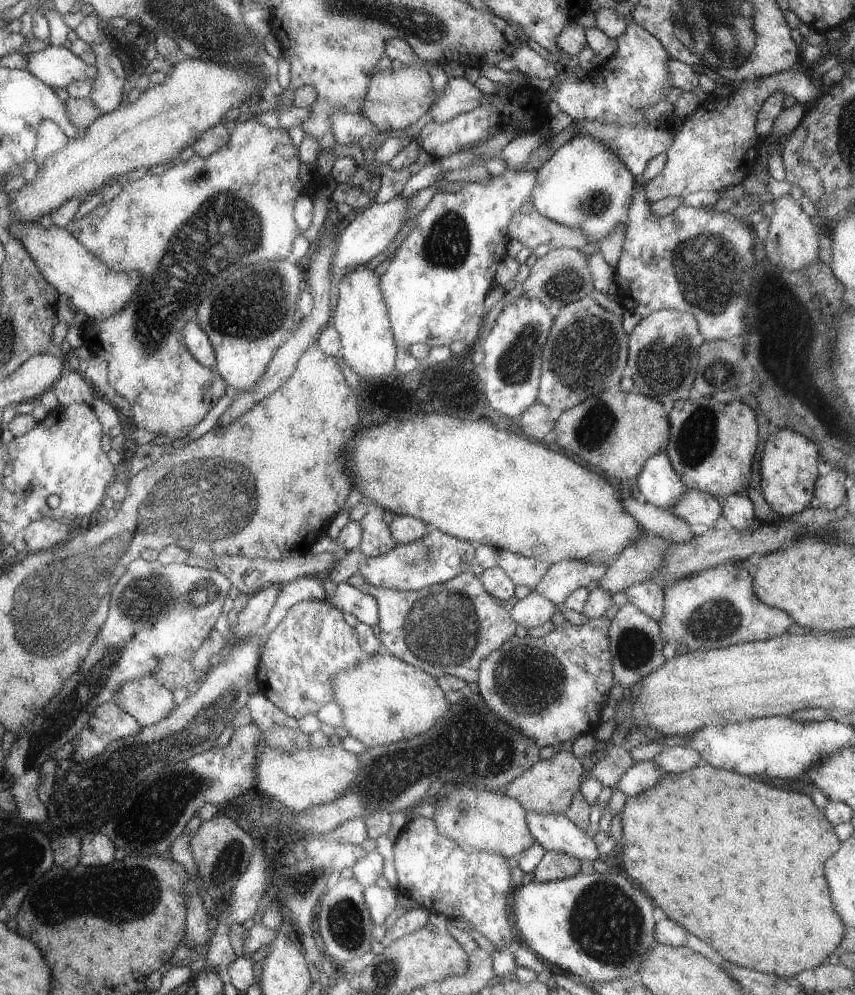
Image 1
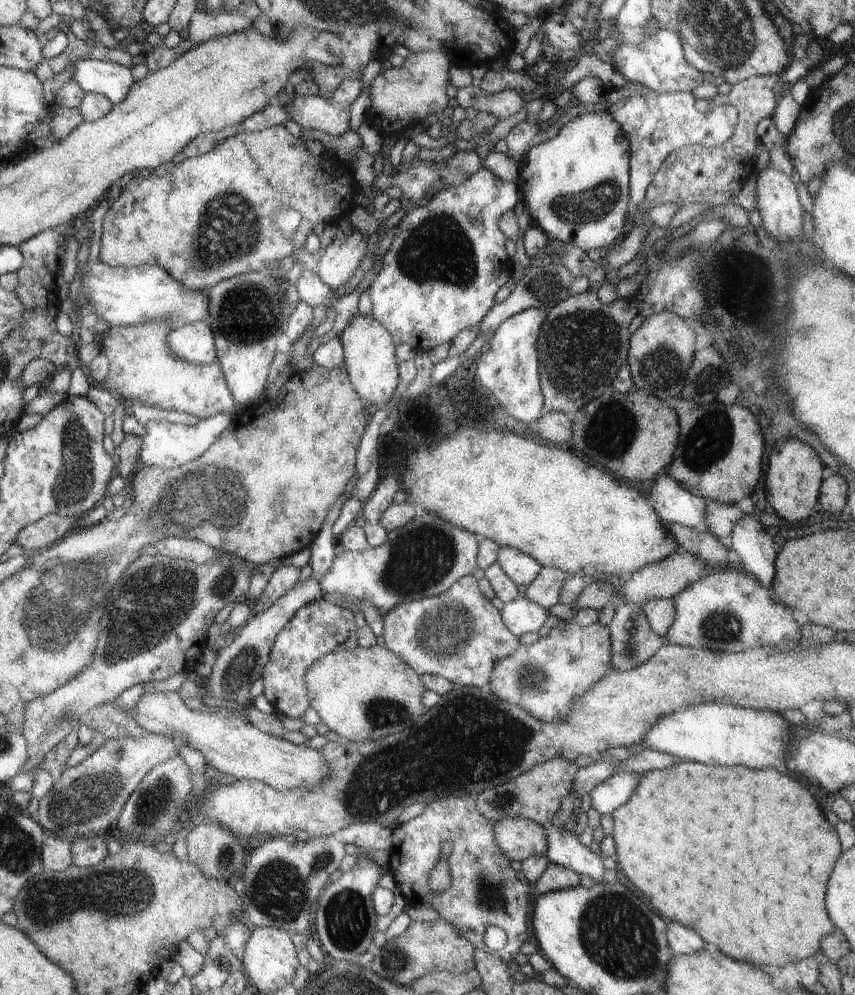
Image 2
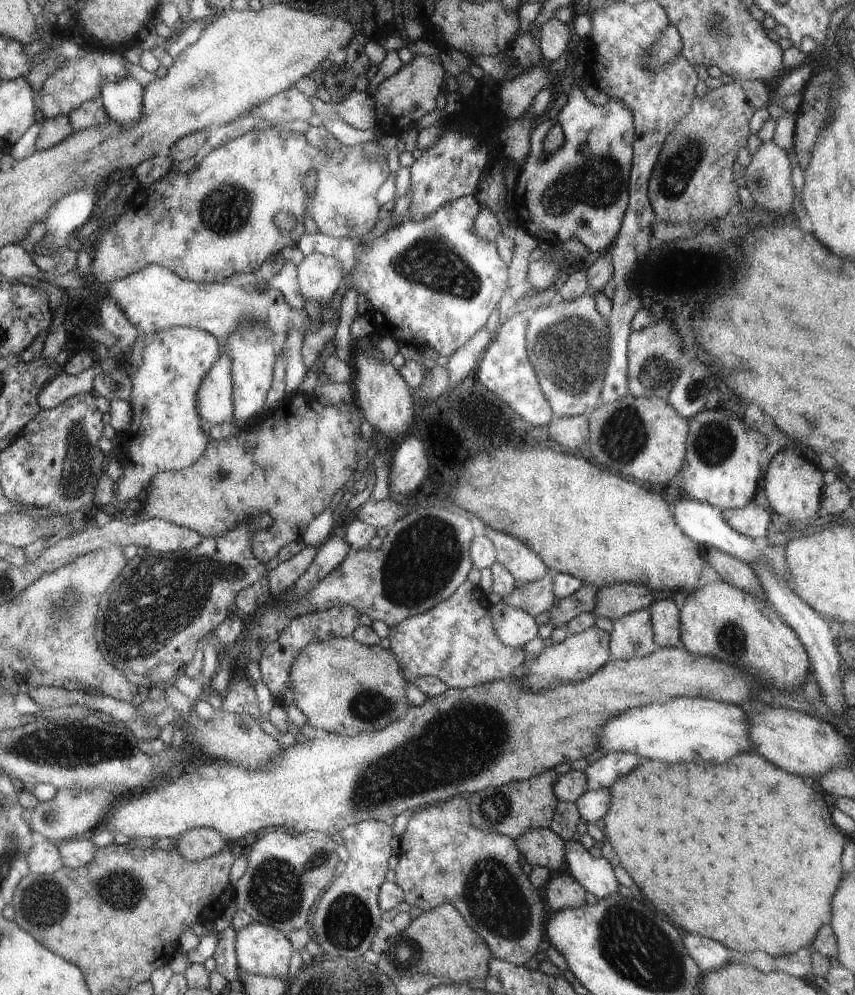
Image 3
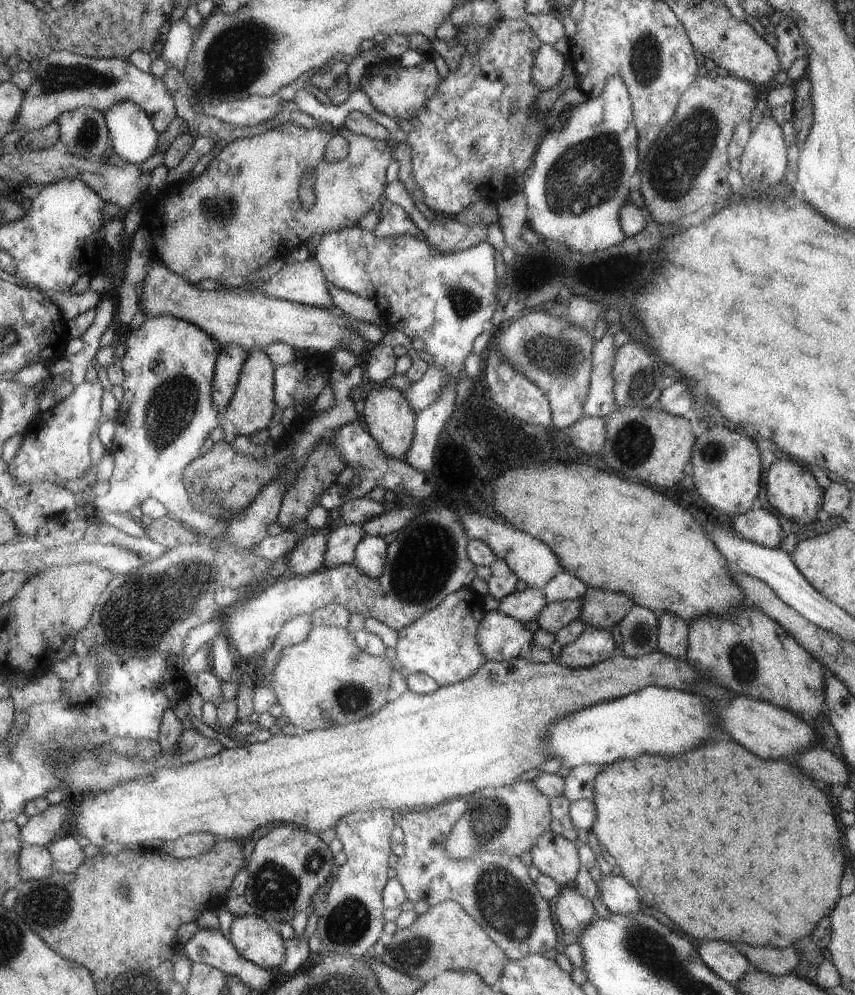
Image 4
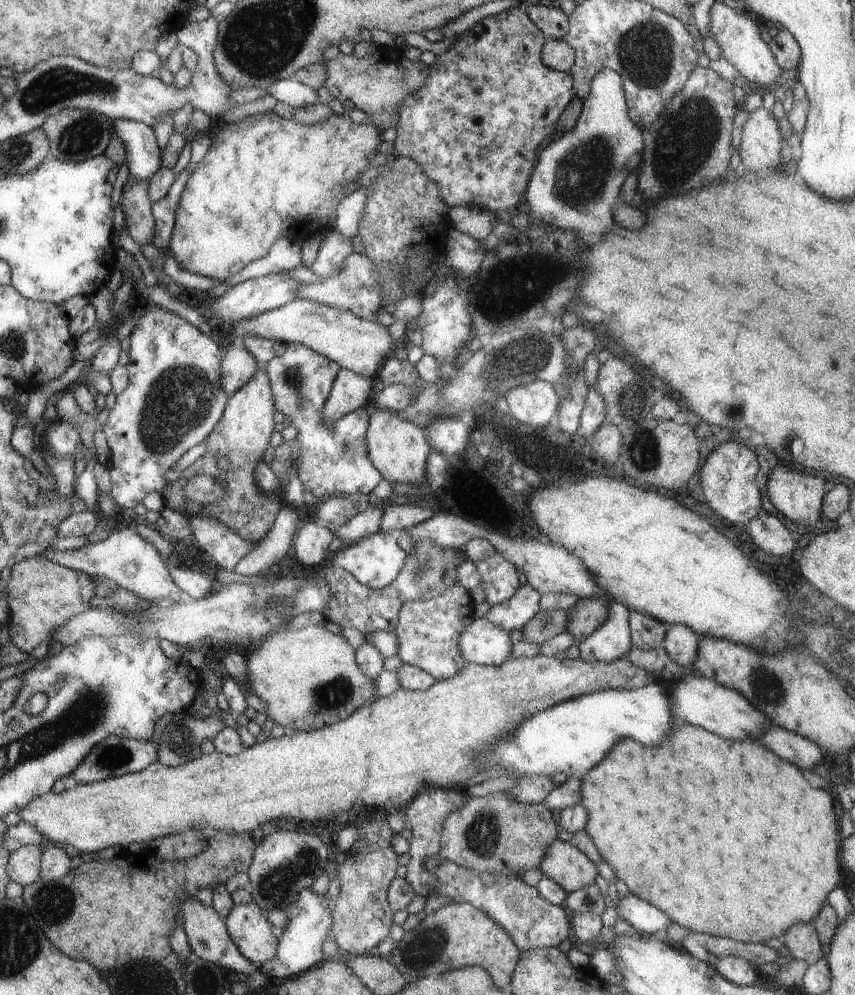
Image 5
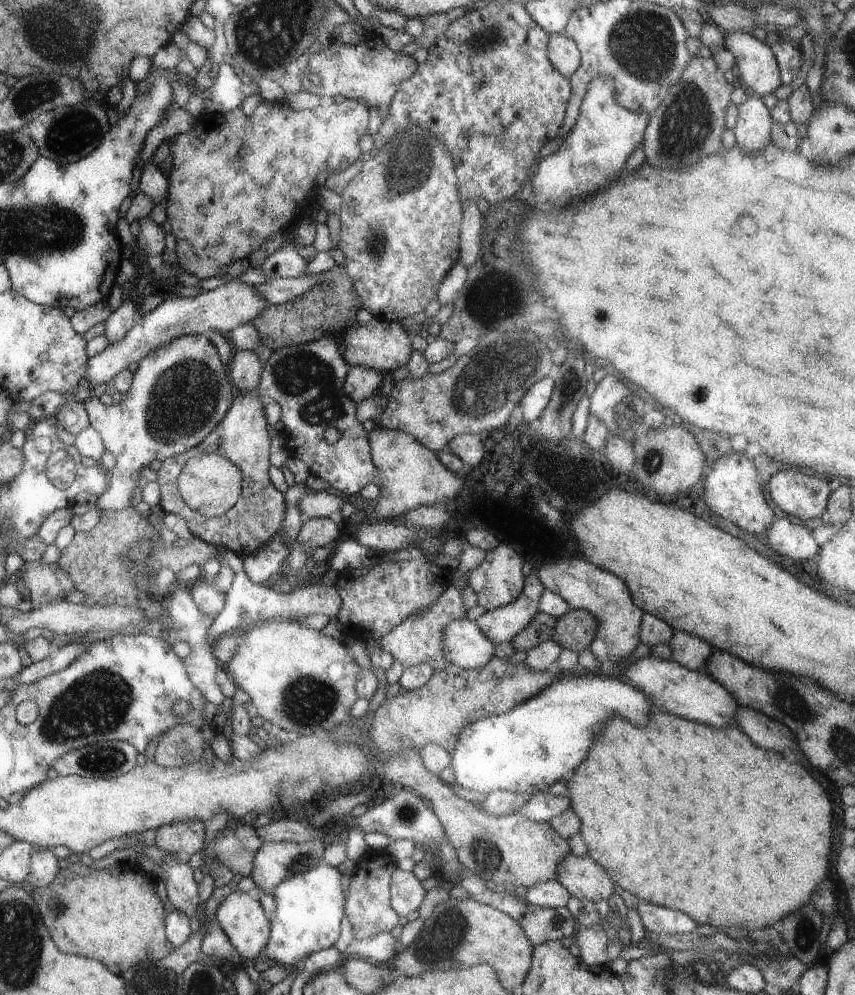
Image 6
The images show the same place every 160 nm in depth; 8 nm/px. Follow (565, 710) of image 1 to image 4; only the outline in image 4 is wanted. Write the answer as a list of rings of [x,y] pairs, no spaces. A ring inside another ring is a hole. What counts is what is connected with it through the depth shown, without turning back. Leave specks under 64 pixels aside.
[[[586,626],[579,636],[560,648],[554,660],[569,668],[585,668],[608,659],[616,652],[608,629]]]

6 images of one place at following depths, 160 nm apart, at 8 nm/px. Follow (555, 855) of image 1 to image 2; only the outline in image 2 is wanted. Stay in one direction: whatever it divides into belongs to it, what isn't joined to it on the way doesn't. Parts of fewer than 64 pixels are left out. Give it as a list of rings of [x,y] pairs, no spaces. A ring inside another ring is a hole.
[[[547,863],[545,870],[539,874],[537,880],[531,886],[531,896],[533,898],[543,895],[549,891],[561,891],[564,888],[577,886],[579,875],[564,866]]]

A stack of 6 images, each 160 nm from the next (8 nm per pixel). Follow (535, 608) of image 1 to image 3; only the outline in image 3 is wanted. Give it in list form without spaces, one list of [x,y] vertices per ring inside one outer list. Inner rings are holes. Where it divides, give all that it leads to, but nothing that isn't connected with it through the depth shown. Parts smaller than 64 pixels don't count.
[[[501,600],[491,604],[489,612],[495,636],[506,647],[522,647],[536,635],[538,625],[526,612],[508,607]]]

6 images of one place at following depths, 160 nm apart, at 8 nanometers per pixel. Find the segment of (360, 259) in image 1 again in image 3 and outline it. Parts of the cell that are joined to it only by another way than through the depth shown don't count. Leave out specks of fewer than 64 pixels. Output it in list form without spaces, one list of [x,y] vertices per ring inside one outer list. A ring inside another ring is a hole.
[[[311,253],[296,265],[297,290],[302,302],[316,302],[324,307],[322,324],[327,321],[338,324],[338,313],[328,309],[337,286],[342,282],[342,270],[338,262],[329,255]]]

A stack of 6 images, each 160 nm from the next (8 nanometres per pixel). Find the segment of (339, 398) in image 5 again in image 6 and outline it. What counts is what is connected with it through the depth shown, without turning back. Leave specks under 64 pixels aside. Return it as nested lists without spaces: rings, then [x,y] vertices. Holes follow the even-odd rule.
[[[350,366],[345,380],[343,380],[343,393],[353,403],[365,400],[369,396],[376,395],[382,386],[385,375],[367,366]]]

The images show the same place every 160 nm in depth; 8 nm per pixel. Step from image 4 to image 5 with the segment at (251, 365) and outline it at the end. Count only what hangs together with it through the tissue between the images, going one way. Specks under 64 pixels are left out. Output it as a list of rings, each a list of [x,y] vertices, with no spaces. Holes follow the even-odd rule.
[[[263,367],[257,368],[253,376],[245,381],[225,403],[223,412],[219,420],[215,423],[213,430],[204,438],[205,451],[191,465],[183,470],[181,476],[168,482],[162,490],[164,506],[185,515],[207,515],[218,520],[232,534],[240,539],[258,543],[265,536],[265,533],[274,523],[277,512],[283,503],[282,497],[273,492],[262,492],[255,486],[253,471],[260,459],[263,459],[263,451],[267,446],[270,434],[278,429],[273,423],[274,406],[272,403],[272,392],[268,383],[268,378]],[[223,457],[229,461],[228,471],[218,471],[216,468],[216,458]],[[198,472],[213,474],[214,479],[222,485],[223,496],[215,502],[203,505],[199,508],[197,504],[187,502],[182,490],[186,480]]]

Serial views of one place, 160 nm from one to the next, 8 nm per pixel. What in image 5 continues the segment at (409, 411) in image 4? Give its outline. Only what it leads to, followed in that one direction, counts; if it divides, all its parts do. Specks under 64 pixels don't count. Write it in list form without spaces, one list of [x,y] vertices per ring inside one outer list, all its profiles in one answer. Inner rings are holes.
[[[371,409],[368,415],[364,441],[370,464],[390,485],[393,483],[418,484],[421,488],[422,480],[426,475],[426,458],[429,454],[429,445],[423,430],[387,409]]]

